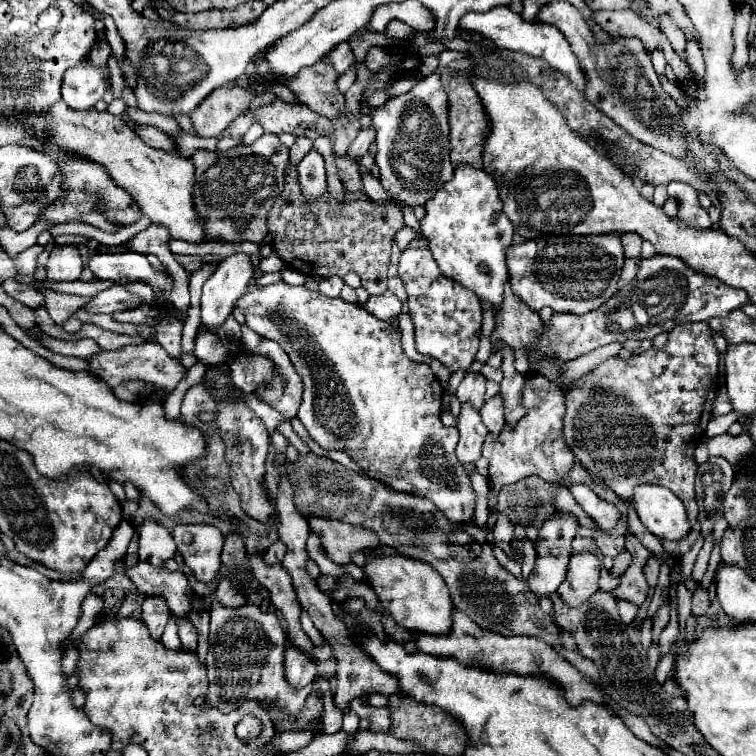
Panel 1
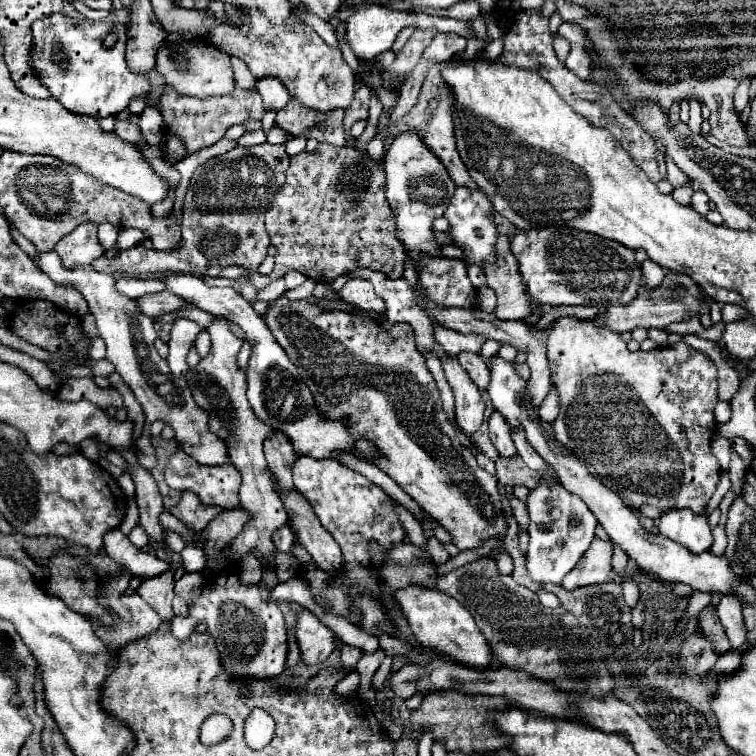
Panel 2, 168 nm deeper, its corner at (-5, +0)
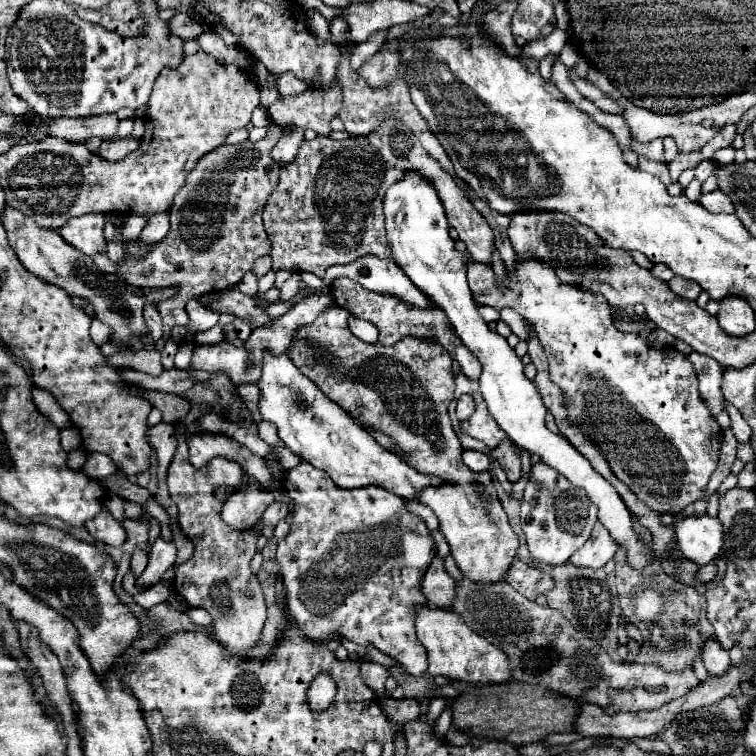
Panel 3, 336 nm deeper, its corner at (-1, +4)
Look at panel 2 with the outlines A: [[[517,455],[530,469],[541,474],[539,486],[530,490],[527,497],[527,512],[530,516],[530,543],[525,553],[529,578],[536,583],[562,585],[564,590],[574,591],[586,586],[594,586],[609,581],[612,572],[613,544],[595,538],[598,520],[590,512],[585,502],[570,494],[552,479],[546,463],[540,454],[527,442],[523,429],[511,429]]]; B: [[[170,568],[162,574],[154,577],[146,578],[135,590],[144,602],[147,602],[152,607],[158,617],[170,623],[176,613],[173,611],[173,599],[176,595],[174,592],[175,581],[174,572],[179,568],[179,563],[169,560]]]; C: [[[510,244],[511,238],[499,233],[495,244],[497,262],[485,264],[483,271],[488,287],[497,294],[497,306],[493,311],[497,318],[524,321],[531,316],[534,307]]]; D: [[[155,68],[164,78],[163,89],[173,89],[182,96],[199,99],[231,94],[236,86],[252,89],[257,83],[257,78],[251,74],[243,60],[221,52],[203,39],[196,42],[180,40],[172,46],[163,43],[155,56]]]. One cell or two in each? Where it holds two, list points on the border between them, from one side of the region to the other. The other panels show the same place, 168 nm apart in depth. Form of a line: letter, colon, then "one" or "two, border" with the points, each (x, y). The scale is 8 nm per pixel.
A: two, border (595, 539), (563, 578), (561, 584)
B: one
C: one
D: two, border (231, 56), (230, 60), (237, 85)

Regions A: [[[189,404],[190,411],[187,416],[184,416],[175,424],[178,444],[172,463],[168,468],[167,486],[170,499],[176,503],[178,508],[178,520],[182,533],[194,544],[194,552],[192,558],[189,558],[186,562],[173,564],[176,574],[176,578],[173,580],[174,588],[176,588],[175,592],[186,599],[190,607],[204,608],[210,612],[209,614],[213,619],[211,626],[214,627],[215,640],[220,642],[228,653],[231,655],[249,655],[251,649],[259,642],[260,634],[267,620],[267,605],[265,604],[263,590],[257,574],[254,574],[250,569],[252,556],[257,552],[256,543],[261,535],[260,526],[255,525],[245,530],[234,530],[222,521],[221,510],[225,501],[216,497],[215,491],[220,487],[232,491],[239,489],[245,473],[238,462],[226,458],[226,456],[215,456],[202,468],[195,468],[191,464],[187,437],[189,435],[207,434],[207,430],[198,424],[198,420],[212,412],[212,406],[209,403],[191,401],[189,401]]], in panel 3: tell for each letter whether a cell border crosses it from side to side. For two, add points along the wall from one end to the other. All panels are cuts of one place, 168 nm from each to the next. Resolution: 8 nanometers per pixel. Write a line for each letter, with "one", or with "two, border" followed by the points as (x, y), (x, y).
A: one

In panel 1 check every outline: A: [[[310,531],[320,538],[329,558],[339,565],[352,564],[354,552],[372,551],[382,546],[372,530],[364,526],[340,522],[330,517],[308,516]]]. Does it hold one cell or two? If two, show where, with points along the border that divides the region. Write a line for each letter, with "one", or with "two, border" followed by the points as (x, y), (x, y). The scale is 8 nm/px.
A: one

